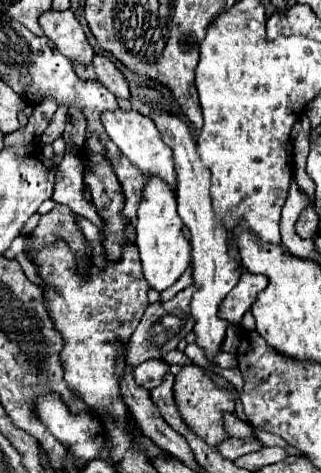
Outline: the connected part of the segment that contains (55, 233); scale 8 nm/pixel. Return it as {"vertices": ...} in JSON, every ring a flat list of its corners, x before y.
{"vertices":[[57,206,49,214,41,216,39,226,33,230,33,246,45,246,49,242,55,242,57,238,63,238,81,254,85,250,85,236,77,228,75,214,67,206]]}

